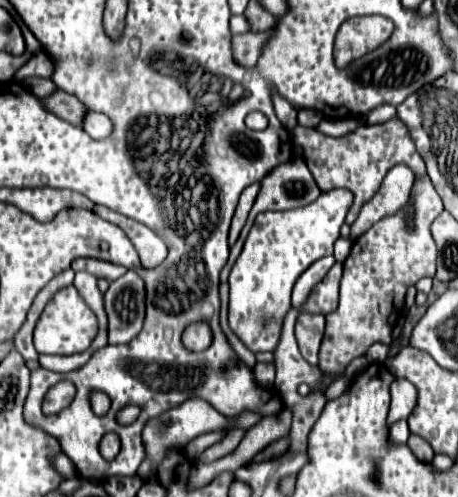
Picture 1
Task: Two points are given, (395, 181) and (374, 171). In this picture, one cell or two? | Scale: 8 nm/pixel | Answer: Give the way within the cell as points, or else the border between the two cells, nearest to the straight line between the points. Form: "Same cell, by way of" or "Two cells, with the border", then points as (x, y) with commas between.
Two cells, with the border (351, 226), (357, 220), (363, 205), (377, 194), (387, 173), (394, 166), (405, 164), (413, 171), (417, 179)

